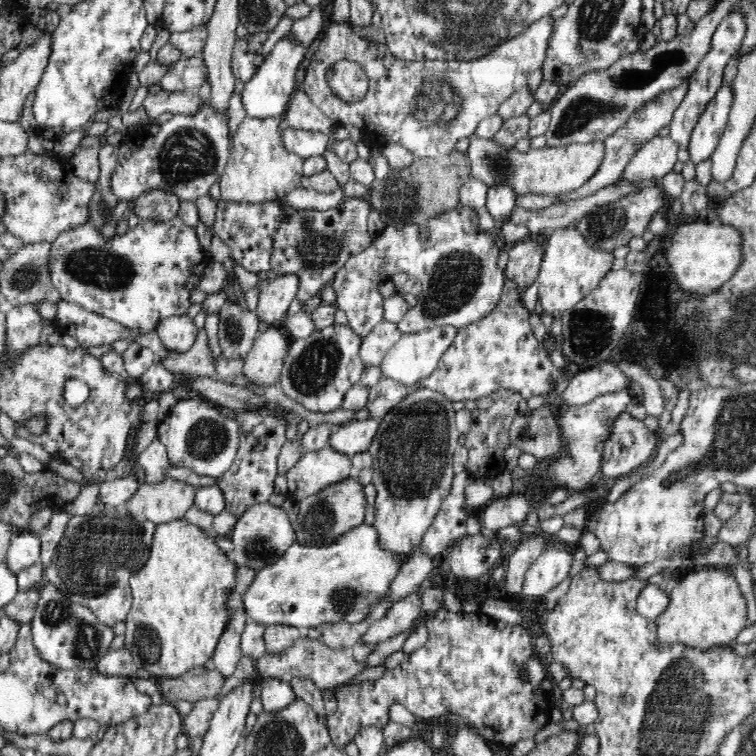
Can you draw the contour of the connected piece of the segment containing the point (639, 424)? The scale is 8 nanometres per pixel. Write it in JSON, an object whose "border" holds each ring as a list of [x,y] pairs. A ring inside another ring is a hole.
{"border":[[[626,408],[616,419],[612,420],[611,430],[608,431],[607,440],[603,444],[600,477],[622,478],[640,469],[640,466],[646,465],[646,462],[652,458],[656,442],[659,441],[655,432],[648,430],[644,422],[632,418],[629,414],[629,408]]]}

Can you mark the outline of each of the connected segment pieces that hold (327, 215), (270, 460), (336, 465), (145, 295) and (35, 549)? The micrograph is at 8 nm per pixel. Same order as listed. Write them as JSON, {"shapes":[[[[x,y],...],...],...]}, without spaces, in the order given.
{"shapes":[[[[345,199],[336,208],[328,208],[328,210],[295,210],[288,208],[288,212],[282,216],[280,226],[274,230],[272,234],[272,256],[270,256],[270,269],[277,276],[292,274],[298,277],[298,290],[296,298],[302,300],[302,304],[306,300],[310,300],[312,296],[320,294],[320,290],[334,280],[334,275],[340,267],[346,262],[350,256],[358,254],[366,250],[374,239],[368,232],[368,213],[371,204],[366,199]]],[[[263,400],[258,406],[236,413],[239,427],[239,450],[231,468],[216,478],[215,484],[222,489],[225,509],[236,516],[246,512],[251,506],[266,503],[274,493],[274,479],[277,476],[277,459],[282,445],[288,441],[290,412],[278,405],[270,406]]],[[[328,446],[316,452],[304,452],[303,458],[286,474],[289,496],[299,502],[322,492],[330,485],[341,484],[342,481],[349,480],[352,474],[352,464],[352,458]]],[[[178,215],[166,222],[154,218],[142,219],[134,230],[128,229],[126,234],[116,233],[110,240],[106,240],[100,230],[84,222],[82,226],[62,231],[52,246],[49,273],[61,298],[122,325],[126,333],[130,333],[129,340],[156,331],[165,318],[186,316],[192,306],[190,294],[197,288],[205,268],[208,268],[208,256],[200,246],[196,230],[184,224]]],[[[29,531],[16,532],[6,552],[4,563],[10,572],[17,575],[24,568],[41,563],[40,550],[39,536]]]]}

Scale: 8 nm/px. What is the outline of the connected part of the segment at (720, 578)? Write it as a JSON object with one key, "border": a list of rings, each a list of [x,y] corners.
{"border":[[[699,567],[697,571],[688,573],[669,593],[666,610],[654,622],[655,644],[658,648],[684,645],[702,652],[733,647],[737,636],[749,626],[746,599],[734,572],[722,567]]]}

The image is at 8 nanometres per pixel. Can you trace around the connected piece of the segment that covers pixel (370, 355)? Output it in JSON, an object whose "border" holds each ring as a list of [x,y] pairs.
{"border":[[[384,319],[377,324],[368,336],[361,339],[359,355],[368,366],[381,366],[388,349],[402,336],[395,328],[395,323]]]}

